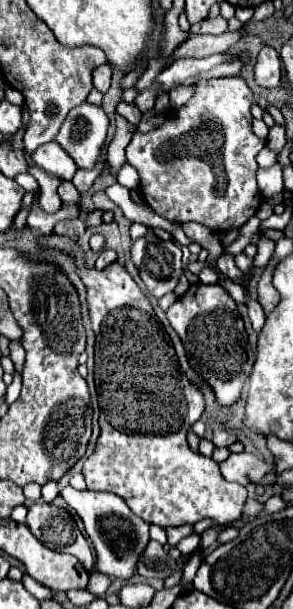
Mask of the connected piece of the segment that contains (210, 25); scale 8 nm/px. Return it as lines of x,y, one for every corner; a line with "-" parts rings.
224,17
206,19
206,21
200,21
196,25
190,25
190,31
194,35
202,35
202,33
224,33
226,29
228,29
228,21

